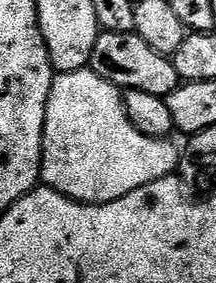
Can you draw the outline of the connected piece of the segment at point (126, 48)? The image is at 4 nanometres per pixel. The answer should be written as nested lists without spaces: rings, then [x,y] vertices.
[[[127,31],[98,32],[89,65],[94,73],[100,74],[122,91],[136,87],[151,91],[151,95],[165,98],[182,84],[181,75],[176,70],[172,56],[160,53],[155,47],[151,47],[151,43],[147,43],[147,39],[143,39],[136,31],[132,33]]]

